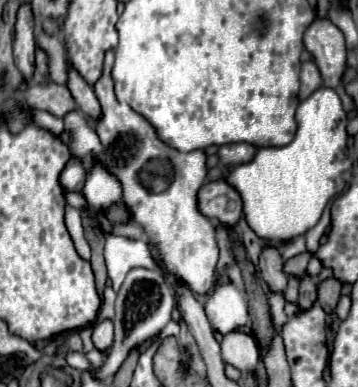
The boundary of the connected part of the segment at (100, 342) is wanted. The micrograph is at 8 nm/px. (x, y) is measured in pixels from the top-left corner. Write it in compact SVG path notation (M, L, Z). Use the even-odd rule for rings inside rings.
M102 320L94 326L92 332L92 342L96 346L96 350L104 350L108 352L112 348L112 338L114 338L114 326L112 320Z

